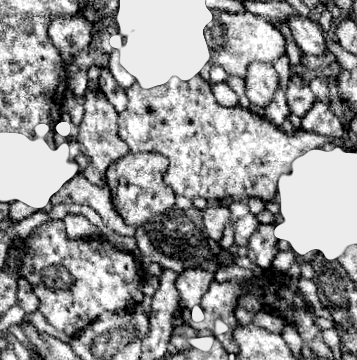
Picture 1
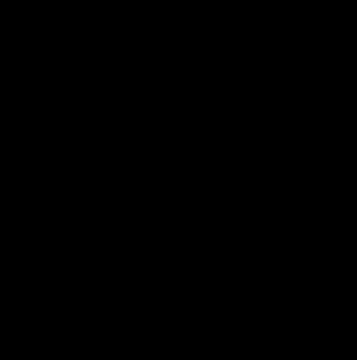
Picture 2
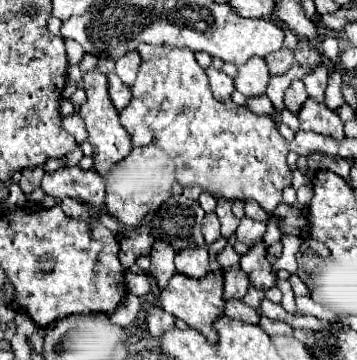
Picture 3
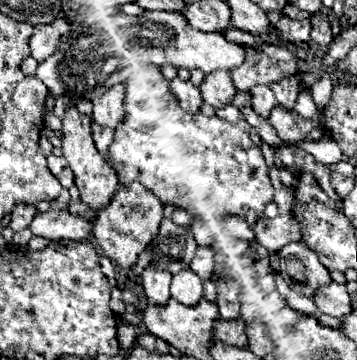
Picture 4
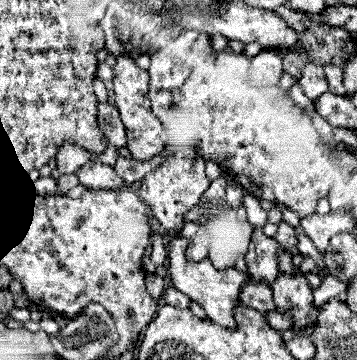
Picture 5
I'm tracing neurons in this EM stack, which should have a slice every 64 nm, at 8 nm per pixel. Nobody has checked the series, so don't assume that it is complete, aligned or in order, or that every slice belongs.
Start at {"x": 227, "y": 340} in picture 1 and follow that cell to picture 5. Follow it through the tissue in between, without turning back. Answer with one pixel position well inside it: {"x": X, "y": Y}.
{"x": 217, "y": 291}

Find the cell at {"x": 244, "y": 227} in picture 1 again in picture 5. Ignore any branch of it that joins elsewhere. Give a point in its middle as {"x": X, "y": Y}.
{"x": 287, "y": 236}

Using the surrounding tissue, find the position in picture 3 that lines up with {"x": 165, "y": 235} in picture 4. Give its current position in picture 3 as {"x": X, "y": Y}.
{"x": 176, "y": 202}

